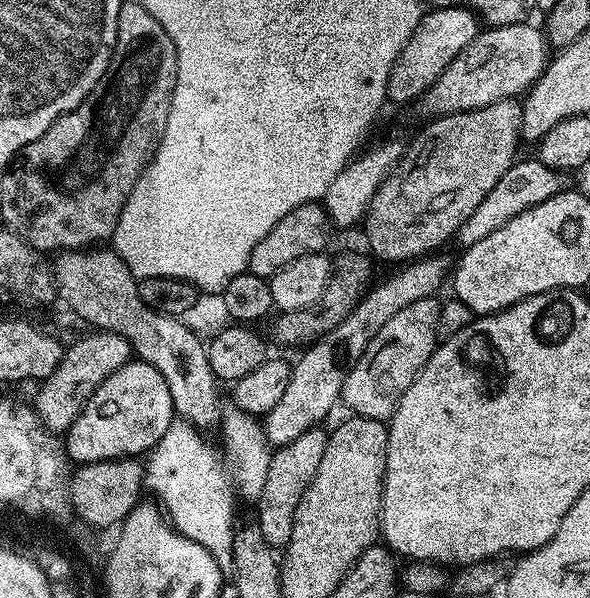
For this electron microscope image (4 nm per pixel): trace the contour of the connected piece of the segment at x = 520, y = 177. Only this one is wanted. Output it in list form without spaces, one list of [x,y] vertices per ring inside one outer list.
[[[529,157],[527,161],[521,159],[514,162],[507,173],[495,183],[495,188],[491,189],[487,197],[479,203],[475,212],[471,213],[471,216],[467,217],[467,220],[460,226],[454,235],[454,242],[458,243],[458,248],[464,249],[490,236],[495,229],[511,221],[512,217],[517,217],[519,213],[525,212],[528,208],[542,204],[551,196],[557,195],[563,187],[560,179],[562,178],[558,172],[547,169],[535,157]]]

